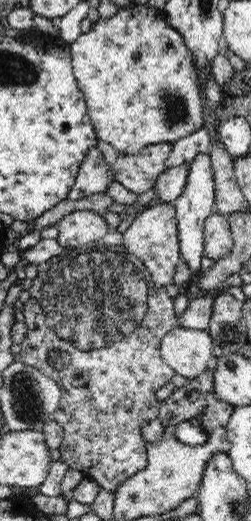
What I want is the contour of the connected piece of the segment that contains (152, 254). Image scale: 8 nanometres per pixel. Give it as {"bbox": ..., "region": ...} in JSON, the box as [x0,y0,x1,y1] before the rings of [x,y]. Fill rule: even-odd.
{"bbox":[123,203,182,288],"region":[[[172,203],[141,208],[134,221],[123,232],[124,247],[148,268],[154,287],[162,288],[174,283],[176,267],[182,261],[178,237],[176,210]]]}

